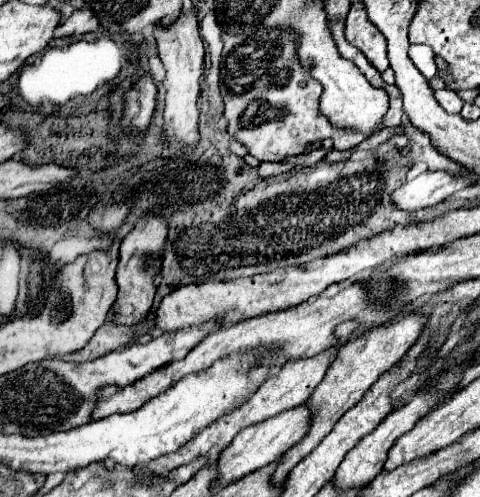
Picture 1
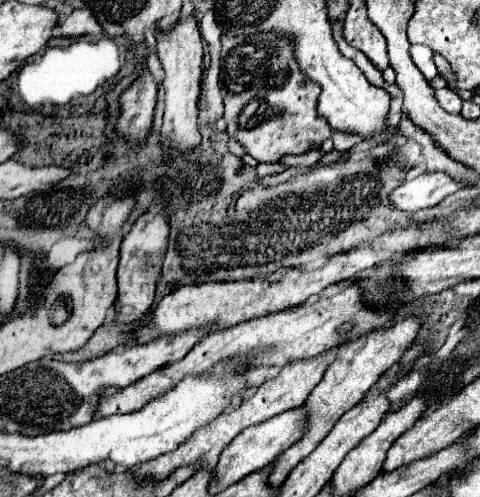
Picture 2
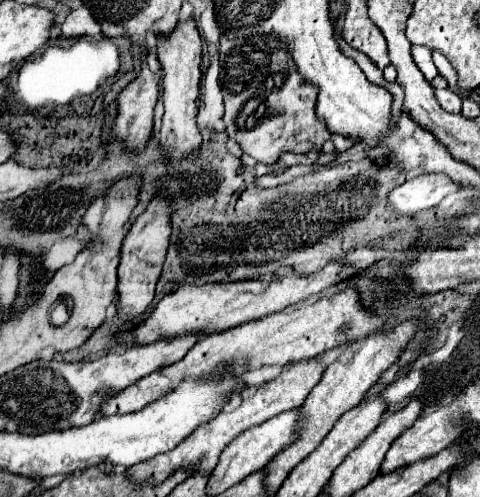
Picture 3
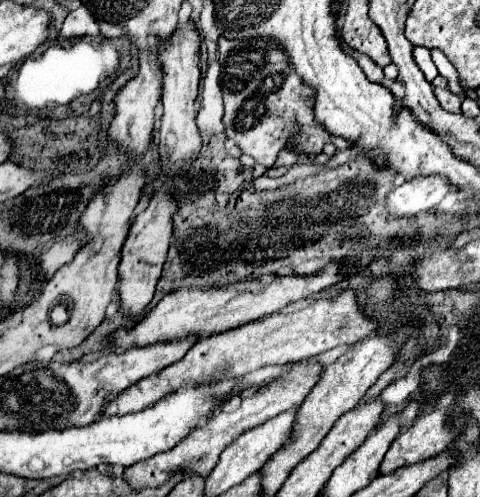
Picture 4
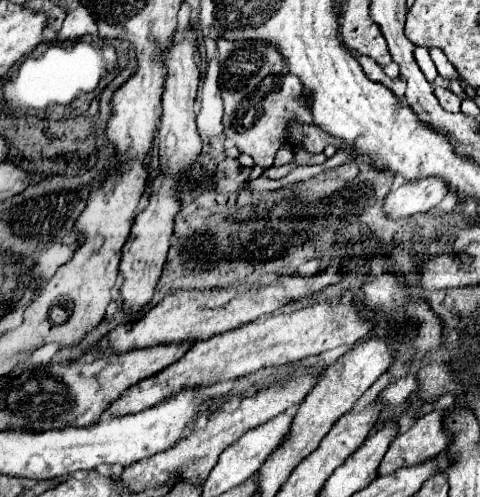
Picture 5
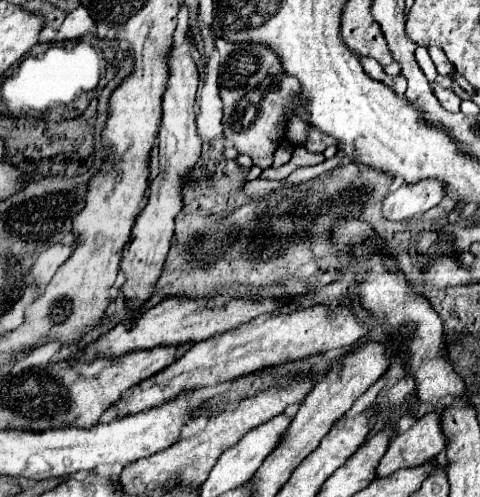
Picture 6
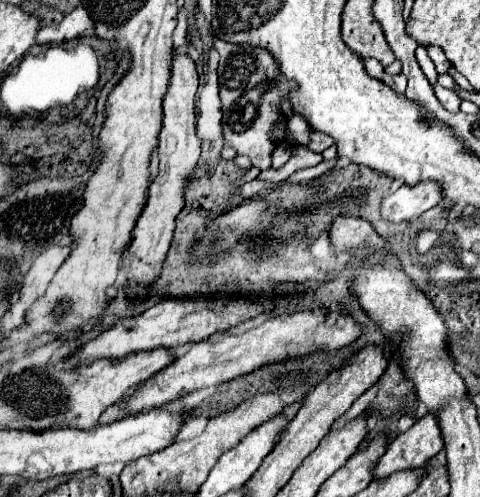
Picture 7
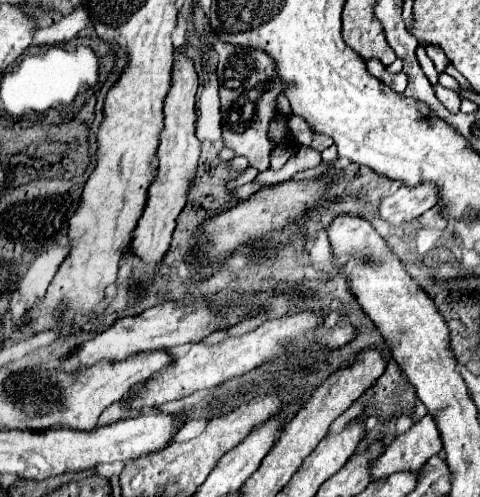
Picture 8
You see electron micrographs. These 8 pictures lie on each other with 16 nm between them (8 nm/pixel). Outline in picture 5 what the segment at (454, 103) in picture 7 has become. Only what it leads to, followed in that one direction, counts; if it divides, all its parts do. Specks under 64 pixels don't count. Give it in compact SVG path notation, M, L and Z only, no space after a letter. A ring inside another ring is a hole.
M434 86L434 94L438 98L438 102L448 110L448 112L460 112L460 98L448 90L448 88L440 88L440 86Z

